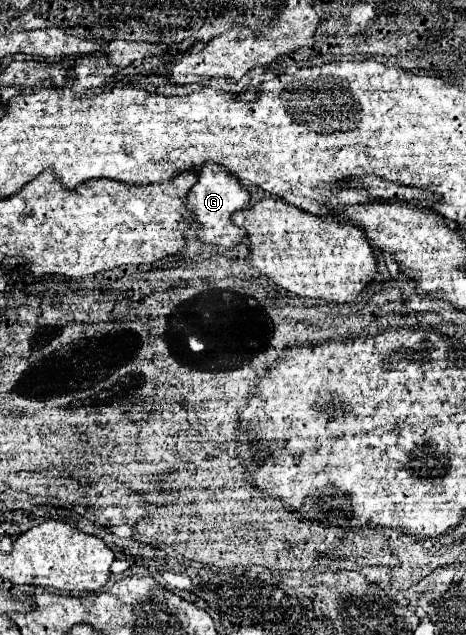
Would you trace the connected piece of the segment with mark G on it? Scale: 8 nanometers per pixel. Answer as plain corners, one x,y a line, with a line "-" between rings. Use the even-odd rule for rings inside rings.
204,165
196,185
188,191
188,199
186,199
186,205
194,213
194,219
198,223
196,237
206,245
218,245
224,249
232,249
242,241
246,241
248,237
246,231
234,225
232,215
234,211
248,207
248,199
250,195
246,187
240,181
236,181
236,177
232,177
226,169
220,169
220,165

